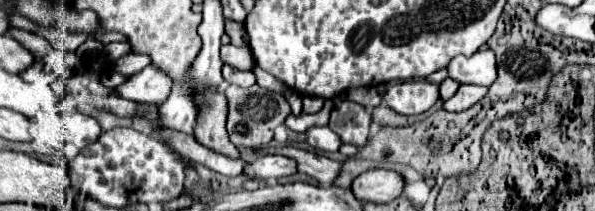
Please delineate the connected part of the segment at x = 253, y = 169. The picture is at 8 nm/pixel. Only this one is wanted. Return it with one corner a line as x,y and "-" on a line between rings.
265,155
265,157
257,157
253,161
249,161
243,169
243,175
249,179
261,179
267,181
271,177
285,177
285,175
293,175
295,169
295,161
281,157
281,155

